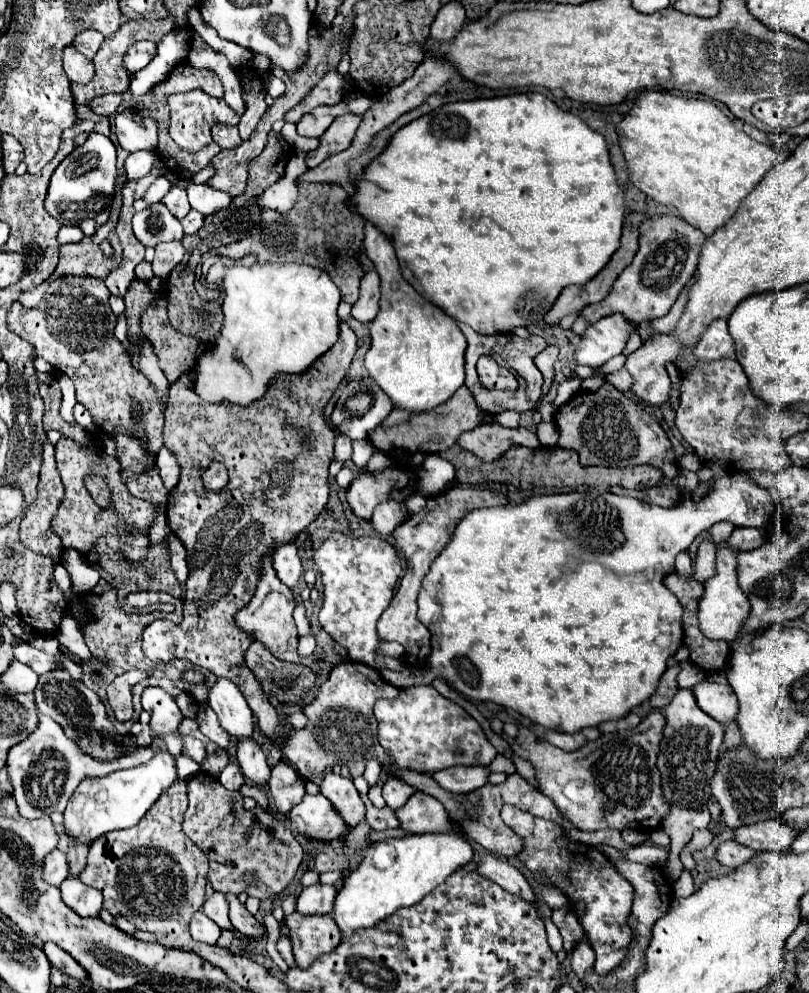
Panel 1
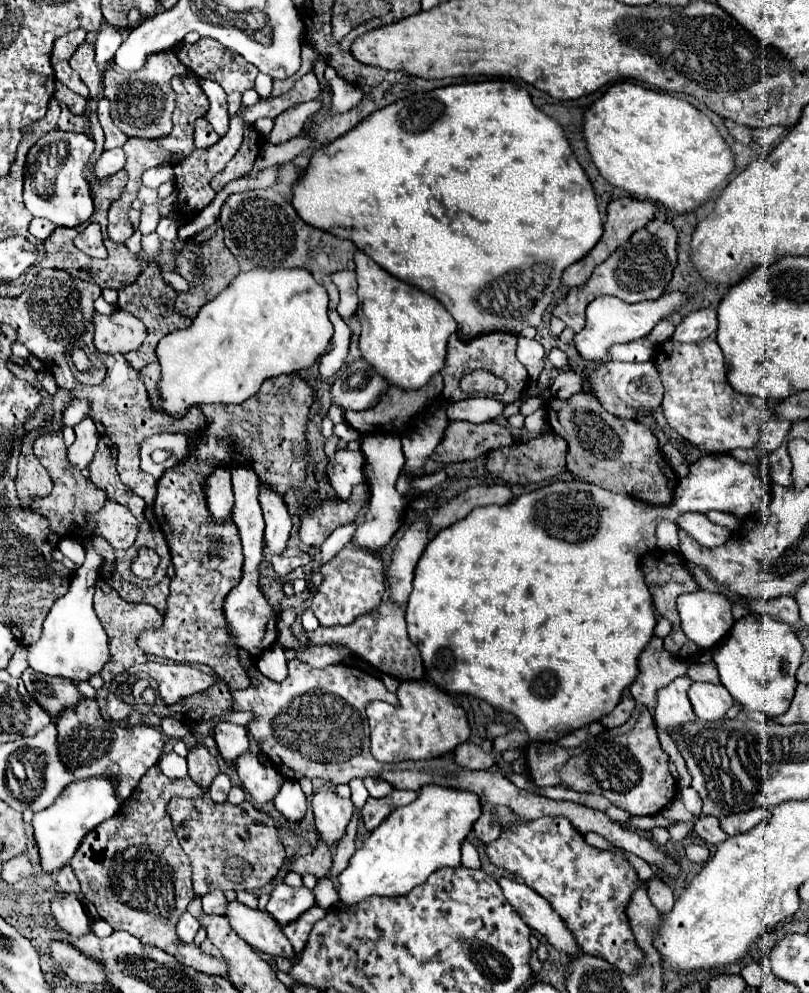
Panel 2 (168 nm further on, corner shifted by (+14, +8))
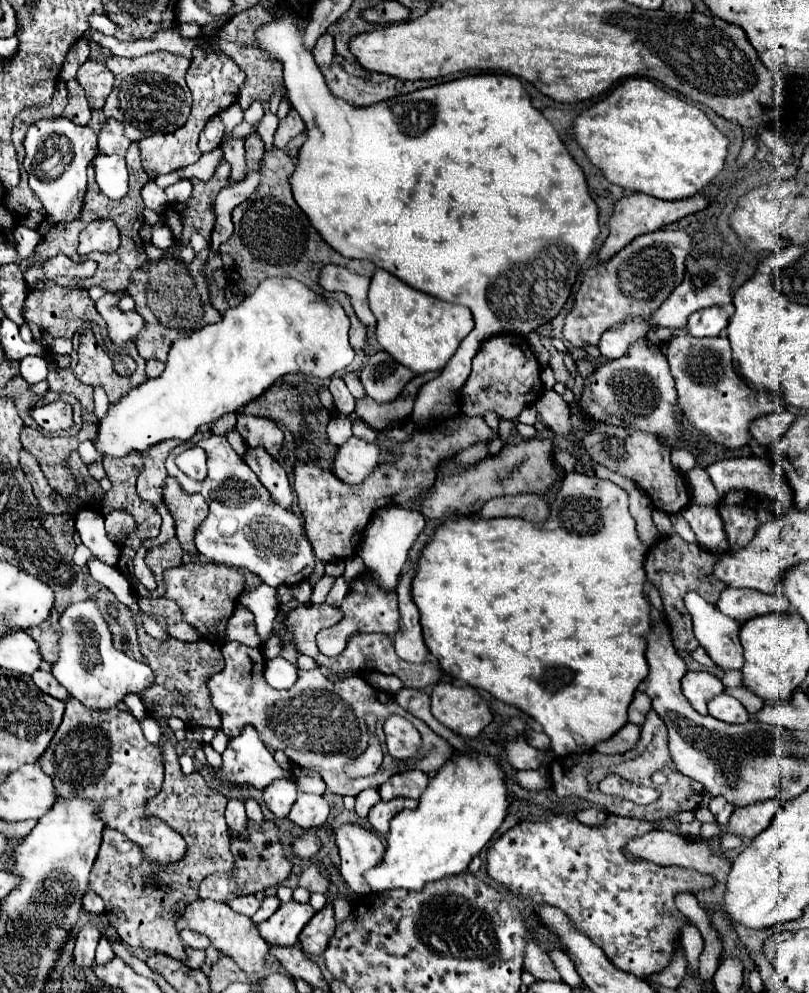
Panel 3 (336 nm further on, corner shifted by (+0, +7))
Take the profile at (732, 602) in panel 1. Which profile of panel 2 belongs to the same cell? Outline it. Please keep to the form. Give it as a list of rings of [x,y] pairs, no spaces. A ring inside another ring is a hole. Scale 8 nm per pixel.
[[[699,590],[677,598],[681,628],[701,648],[711,648],[727,636],[733,626],[731,600],[723,594]]]

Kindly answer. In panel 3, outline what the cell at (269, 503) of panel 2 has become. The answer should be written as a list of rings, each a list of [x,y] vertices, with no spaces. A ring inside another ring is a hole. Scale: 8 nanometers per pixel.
[[[247,447],[243,461],[255,471],[259,481],[271,491],[277,503],[281,503],[283,507],[293,505],[293,495],[291,495],[291,487],[289,487],[285,469],[275,459],[271,459],[271,455],[263,451],[263,447]]]

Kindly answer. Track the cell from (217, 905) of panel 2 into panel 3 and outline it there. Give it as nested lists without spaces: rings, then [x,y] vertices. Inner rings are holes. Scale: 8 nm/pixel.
[[[245,895],[245,897],[237,897],[229,903],[229,907],[237,913],[243,913],[247,917],[251,917],[259,907],[261,907],[261,901],[255,897],[255,895]]]

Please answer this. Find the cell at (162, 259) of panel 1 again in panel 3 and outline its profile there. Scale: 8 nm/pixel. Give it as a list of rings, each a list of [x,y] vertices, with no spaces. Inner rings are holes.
[[[161,221],[155,223],[151,229],[153,229],[153,239],[151,239],[151,243],[153,243],[157,249],[167,249],[167,247],[173,245],[173,235],[171,235],[171,231],[169,231],[167,227],[163,227]]]

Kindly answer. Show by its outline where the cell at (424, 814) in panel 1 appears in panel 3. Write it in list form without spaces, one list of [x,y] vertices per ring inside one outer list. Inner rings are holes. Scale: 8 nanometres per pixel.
[[[391,799],[391,801],[379,801],[371,811],[369,811],[369,823],[373,825],[373,829],[381,835],[385,835],[389,831],[389,821],[393,819],[393,815],[397,815],[403,809],[415,809],[417,801],[413,799]]]

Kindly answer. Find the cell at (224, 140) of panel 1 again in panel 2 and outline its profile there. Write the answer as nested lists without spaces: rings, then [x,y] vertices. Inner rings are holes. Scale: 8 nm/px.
[[[199,118],[195,122],[195,148],[209,148],[213,144],[217,144],[217,132],[213,130],[213,126],[209,126],[209,122],[205,122],[205,118]]]

